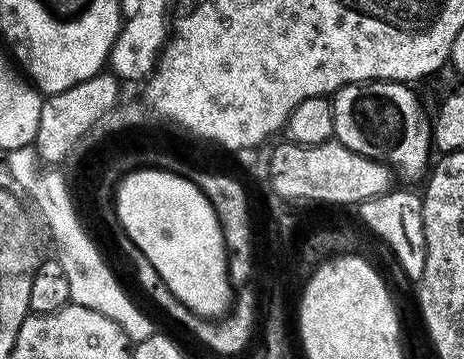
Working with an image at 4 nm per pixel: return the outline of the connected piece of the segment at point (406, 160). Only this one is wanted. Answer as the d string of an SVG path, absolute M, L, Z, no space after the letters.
M386 81L345 85L340 91L336 91L334 95L330 96L333 109L333 129L335 130L334 138L361 157L369 157L376 159L378 163L387 164L398 178L400 175L403 179L420 178L419 180L422 180L428 174L429 164L432 162L433 144L429 111L427 115L422 101L415 96L415 89L414 86L406 83Z

